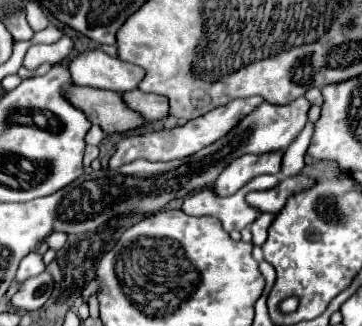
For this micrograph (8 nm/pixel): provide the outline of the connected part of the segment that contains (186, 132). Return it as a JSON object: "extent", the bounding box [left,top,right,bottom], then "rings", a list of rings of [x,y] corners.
{"extent":[109,96,263,168],"rings":[[[253,96],[253,98],[237,98],[237,100],[231,100],[225,106],[219,106],[215,110],[211,110],[211,112],[195,118],[195,120],[189,120],[185,126],[177,126],[173,130],[147,132],[147,134],[141,134],[141,136],[123,138],[123,140],[119,140],[117,150],[111,156],[109,168],[119,168],[119,166],[123,166],[127,162],[133,162],[133,160],[139,160],[139,158],[145,158],[145,160],[175,160],[175,158],[191,156],[191,154],[199,152],[201,148],[209,146],[211,142],[217,142],[225,134],[229,134],[239,124],[239,120],[243,120],[247,114],[251,114],[261,102],[263,100],[259,96]]]}

